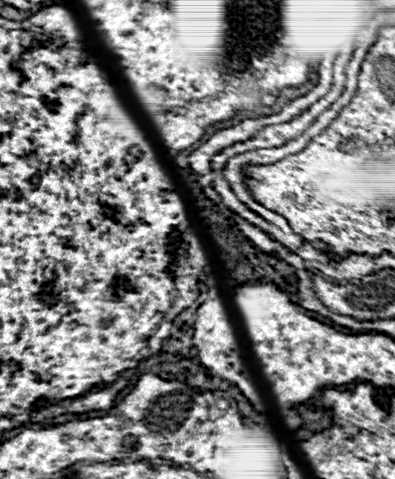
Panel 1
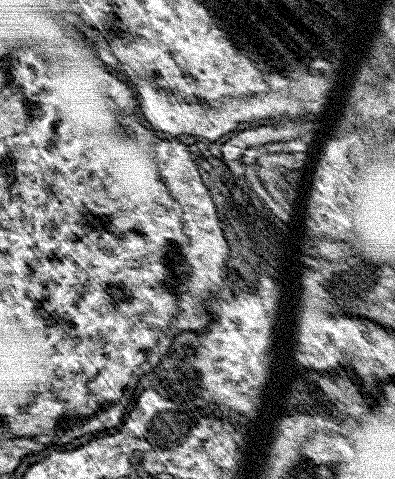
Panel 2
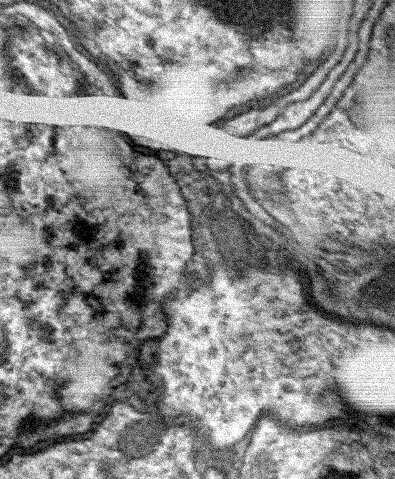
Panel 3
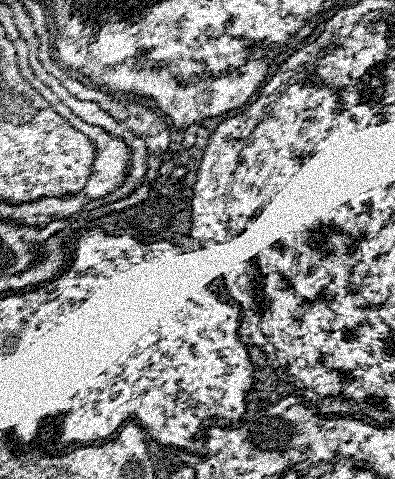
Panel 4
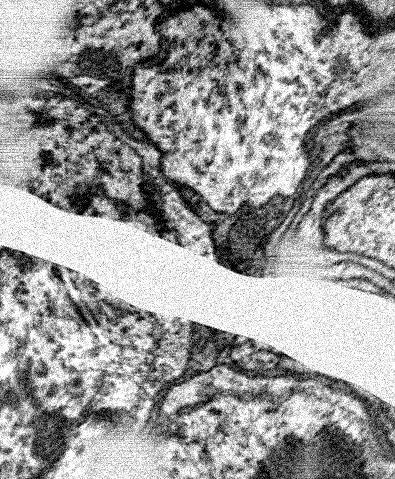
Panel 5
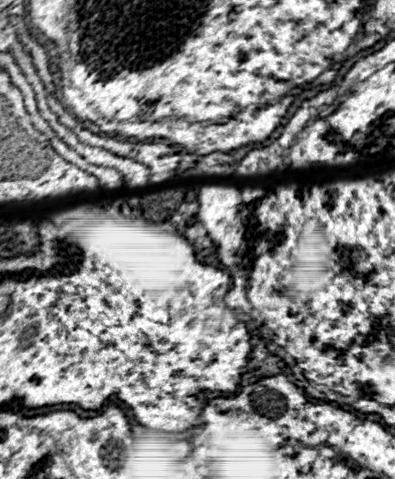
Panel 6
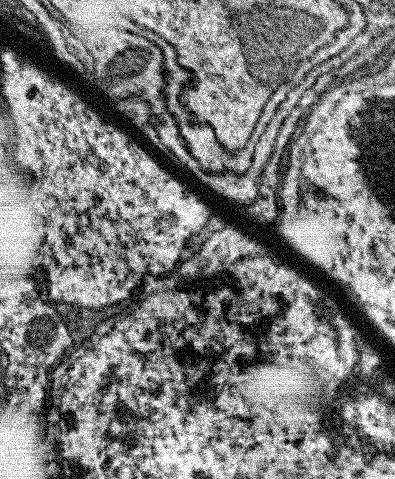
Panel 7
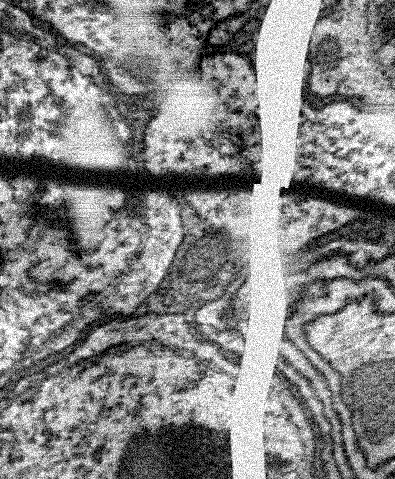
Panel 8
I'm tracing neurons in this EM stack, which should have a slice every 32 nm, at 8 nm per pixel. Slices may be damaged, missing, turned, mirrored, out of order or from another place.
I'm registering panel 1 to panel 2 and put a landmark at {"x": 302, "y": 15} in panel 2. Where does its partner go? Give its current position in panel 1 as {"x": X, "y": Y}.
{"x": 245, "y": 16}

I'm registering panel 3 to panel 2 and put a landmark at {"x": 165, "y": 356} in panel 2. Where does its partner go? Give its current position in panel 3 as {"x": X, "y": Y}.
{"x": 136, "y": 369}

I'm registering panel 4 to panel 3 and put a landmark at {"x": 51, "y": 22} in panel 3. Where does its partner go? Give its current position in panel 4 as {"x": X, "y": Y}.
{"x": 342, "y": 16}

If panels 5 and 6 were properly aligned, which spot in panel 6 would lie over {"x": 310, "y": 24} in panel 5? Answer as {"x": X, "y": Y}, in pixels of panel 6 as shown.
{"x": 40, "y": 384}

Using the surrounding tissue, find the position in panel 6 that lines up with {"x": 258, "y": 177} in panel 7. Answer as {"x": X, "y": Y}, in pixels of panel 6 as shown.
{"x": 122, "y": 161}

